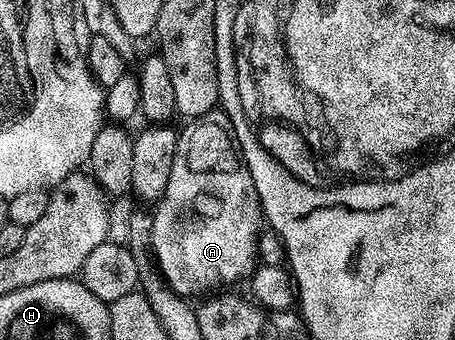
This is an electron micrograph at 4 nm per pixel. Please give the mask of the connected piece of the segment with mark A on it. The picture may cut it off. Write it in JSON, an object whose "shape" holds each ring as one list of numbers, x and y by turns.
{"shape":[[219,108,211,109,206,115,191,118,188,125,183,130,179,130,176,138,176,154,174,155,174,167,170,167,170,183,166,183,166,191,159,201,155,202,156,213,151,214,152,232,150,240,152,242,152,252,154,260,160,266,160,273,164,280,168,282,176,293,185,299,195,298,195,293,207,294,209,291,216,291,219,285,228,285,231,281,236,281,244,272,255,270,258,265,258,242,262,232,262,214,260,211,260,200,258,191,254,187,254,179,250,179,250,171,244,162,244,154,240,152,240,146,236,143,236,135,232,131,230,119]]}

